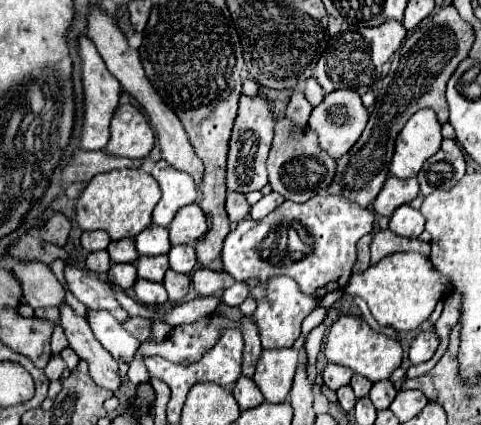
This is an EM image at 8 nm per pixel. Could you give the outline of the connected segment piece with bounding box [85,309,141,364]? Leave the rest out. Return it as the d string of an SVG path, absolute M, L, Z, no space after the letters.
M87 311L85 317L95 333L95 337L103 343L103 347L113 355L117 362L129 364L140 341L127 333L122 325L109 311Z

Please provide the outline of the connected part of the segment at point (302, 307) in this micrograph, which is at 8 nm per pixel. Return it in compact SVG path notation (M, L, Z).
M271 277L267 281L267 297L257 303L257 311L253 313L255 323L259 325L261 345L263 349L277 349L277 347L291 347L293 341L301 335L303 319L315 309L317 299L311 295L303 295L293 279L287 277Z

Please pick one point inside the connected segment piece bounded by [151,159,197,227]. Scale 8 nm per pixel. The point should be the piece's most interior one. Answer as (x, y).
(178, 189)

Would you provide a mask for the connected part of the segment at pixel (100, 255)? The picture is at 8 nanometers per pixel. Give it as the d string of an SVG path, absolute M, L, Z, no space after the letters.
M93 251L93 253L87 255L85 265L87 265L89 271L95 271L95 273L107 273L109 267L111 267L111 259L109 259L107 251Z

